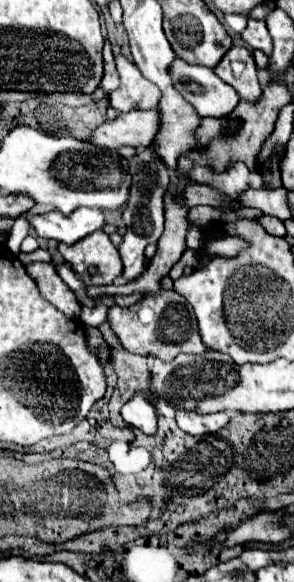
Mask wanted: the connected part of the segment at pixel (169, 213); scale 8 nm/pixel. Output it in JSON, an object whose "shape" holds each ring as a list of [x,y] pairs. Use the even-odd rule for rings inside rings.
{"shape":[[[165,198],[165,232],[163,232],[163,236],[161,236],[161,240],[159,240],[159,248],[157,248],[157,252],[155,252],[155,256],[149,260],[149,266],[147,266],[147,270],[145,270],[145,274],[141,274],[141,278],[137,278],[137,280],[133,280],[133,282],[127,282],[127,284],[111,284],[111,286],[97,286],[97,288],[87,288],[87,294],[91,296],[91,298],[95,298],[95,296],[101,296],[101,294],[107,294],[107,296],[115,296],[115,294],[135,294],[135,292],[141,292],[141,294],[157,294],[159,290],[161,290],[161,280],[169,274],[169,270],[179,262],[179,258],[183,256],[183,252],[185,252],[185,234],[187,234],[187,230],[191,228],[191,224],[189,224],[189,220],[187,220],[187,212],[189,212],[189,208],[185,208],[185,206],[179,206],[179,204],[175,204],[173,200],[169,200],[169,198]]]}

